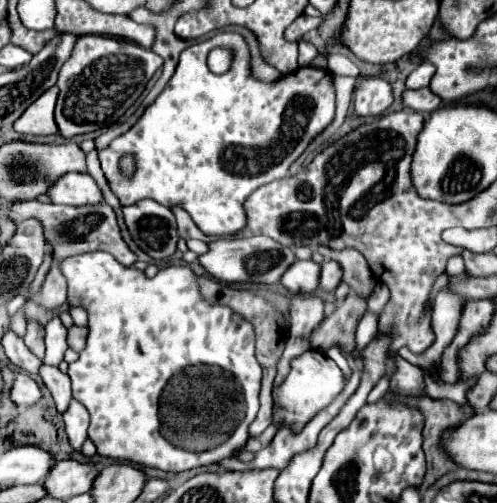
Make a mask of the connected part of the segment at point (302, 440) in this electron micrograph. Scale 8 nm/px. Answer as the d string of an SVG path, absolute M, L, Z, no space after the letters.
M350 357L350 365L352 365L352 375L350 375L350 379L348 379L348 383L346 383L346 389L342 391L342 395L328 407L328 409L324 409L324 411L320 411L314 419L312 419L312 423L308 423L304 429L302 429L302 433L298 433L298 435L292 435L288 429L282 429L282 431L278 431L276 435L274 435L274 439L264 447L264 449L260 449L258 453L254 453L254 459L250 462L242 462L233 457L225 458L219 462L219 465L225 470L235 470L235 471L243 471L246 469L260 469L260 467L280 467L280 469L284 469L288 463L290 463L290 459L294 457L294 455L298 455L300 451L308 451L308 449L312 449L314 445L316 445L316 439L318 439L318 433L320 433L320 429L326 425L326 423L330 423L330 419L332 417L336 417L336 413L338 413L338 409L340 409L340 405L342 403L346 403L346 399L348 399L348 395L352 395L352 391L356 391L356 387L358 387L358 383L360 383L360 375L362 375L362 371L360 371L360 365L358 365L358 361L356 359L352 359Z

